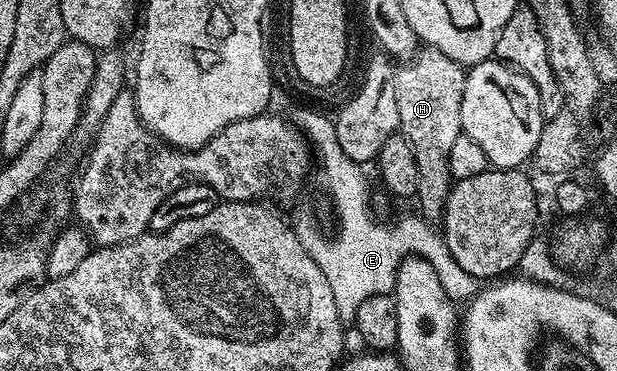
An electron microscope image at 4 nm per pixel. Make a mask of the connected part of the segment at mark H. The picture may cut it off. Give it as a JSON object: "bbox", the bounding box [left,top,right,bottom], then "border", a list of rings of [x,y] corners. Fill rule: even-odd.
{"bbox":[394,47,467,223],"border":[[[429,47],[419,48],[409,61],[399,64],[394,71],[398,129],[406,136],[416,155],[416,172],[420,175],[416,204],[422,208],[419,209],[421,216],[431,223],[441,222],[450,194],[452,178],[448,155],[452,151],[452,143],[456,143],[463,133],[460,103],[464,100],[466,75],[467,70],[463,65],[448,59],[444,51]]]}

